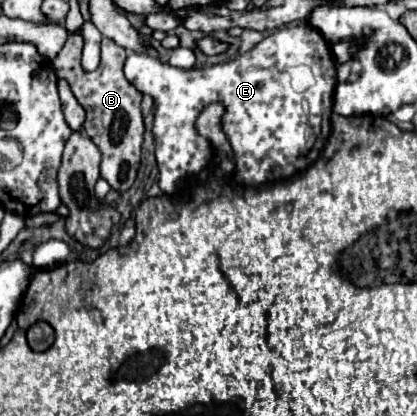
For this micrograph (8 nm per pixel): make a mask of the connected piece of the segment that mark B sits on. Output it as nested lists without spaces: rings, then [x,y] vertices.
[[[74,32],[68,36],[58,56],[52,60],[52,66],[58,78],[68,80],[76,100],[86,110],[84,132],[102,152],[100,178],[104,178],[112,186],[112,190],[124,192],[134,184],[140,166],[140,146],[144,140],[144,120],[140,102],[144,94],[124,78],[122,64],[126,60],[126,50],[122,50],[122,46],[118,46],[116,42],[110,42],[110,38],[102,38],[102,60],[94,72],[82,70],[80,54],[82,54],[82,34]]]

